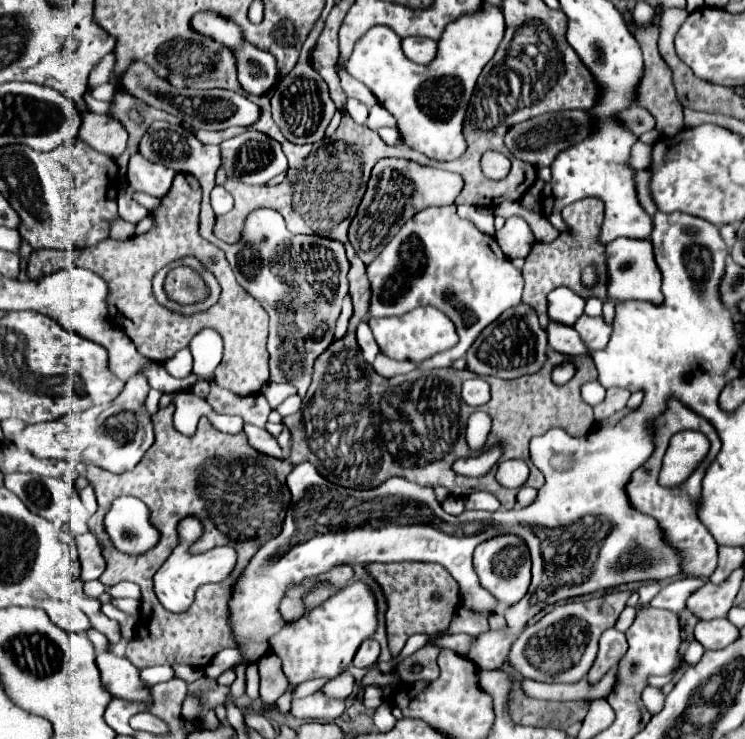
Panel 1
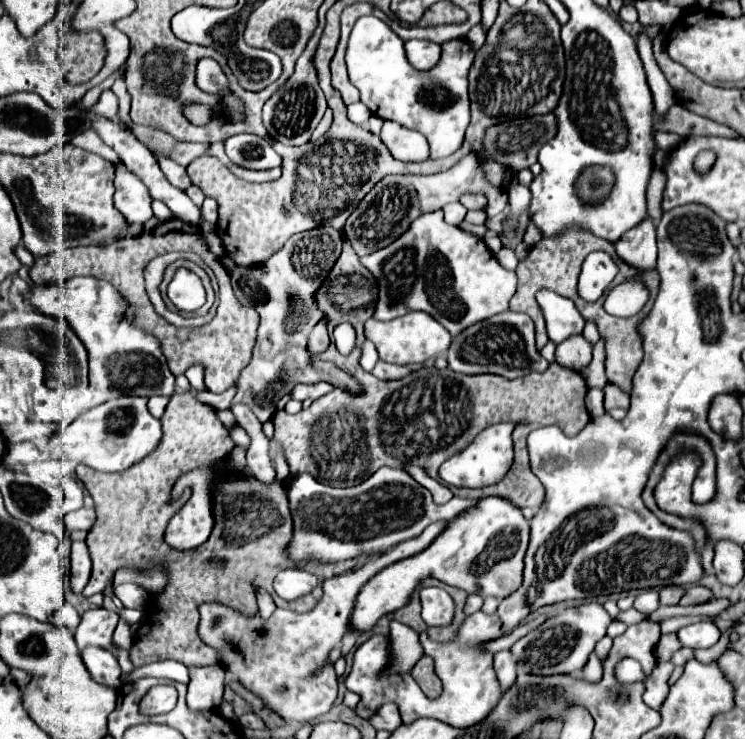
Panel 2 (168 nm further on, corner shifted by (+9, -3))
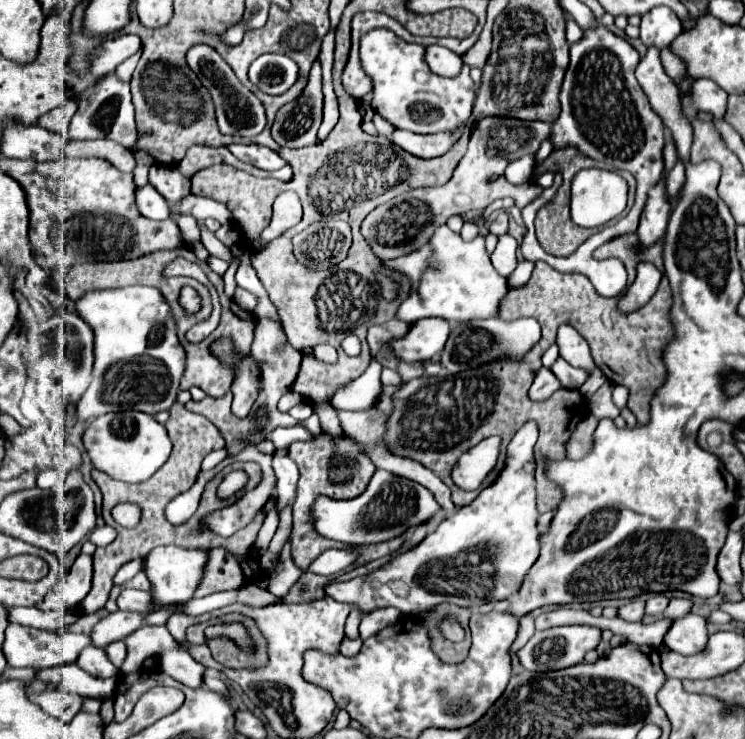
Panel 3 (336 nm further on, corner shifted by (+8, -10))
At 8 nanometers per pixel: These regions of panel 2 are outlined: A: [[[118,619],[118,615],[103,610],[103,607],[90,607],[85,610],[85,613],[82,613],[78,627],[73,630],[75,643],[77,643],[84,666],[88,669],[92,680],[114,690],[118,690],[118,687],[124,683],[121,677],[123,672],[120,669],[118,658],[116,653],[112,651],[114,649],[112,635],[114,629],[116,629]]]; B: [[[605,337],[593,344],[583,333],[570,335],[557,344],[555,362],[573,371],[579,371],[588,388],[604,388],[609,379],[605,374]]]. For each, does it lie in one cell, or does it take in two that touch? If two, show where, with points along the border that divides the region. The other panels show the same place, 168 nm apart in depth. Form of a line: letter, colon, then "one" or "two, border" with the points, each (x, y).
A: two, border (111, 650), (108, 648), (103, 649), (100, 646), (88, 646), (81, 652)
B: two, border (593, 344), (591, 359), (580, 371)

